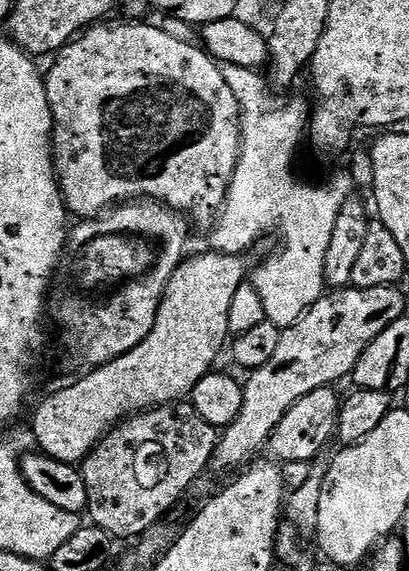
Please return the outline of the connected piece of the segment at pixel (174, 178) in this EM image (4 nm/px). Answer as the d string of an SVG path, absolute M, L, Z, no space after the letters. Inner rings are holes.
M96 23L86 30L82 35L70 41L65 48L60 49L55 61L51 65L51 70L46 70L45 84L47 87L47 98L51 104L51 116L53 118L53 156L55 159L55 175L59 179L59 190L63 193L63 203L67 206L72 214L75 213L79 219L95 219L104 211L110 210L116 203L126 203L136 199L150 199L153 201L162 201L164 205L174 209L176 213L195 221L199 225L210 226L216 220L216 211L222 210L227 192L229 191L229 183L233 179L233 171L239 162L239 139L241 136L241 126L239 124L239 101L233 95L233 91L229 91L229 83L225 83L225 75L222 68L217 64L215 58L210 57L198 44L190 45L189 43L181 43L181 39L173 39L173 35L165 35L165 31L161 31L158 24L139 25L143 23L131 23L135 25L107 25L111 23Z

